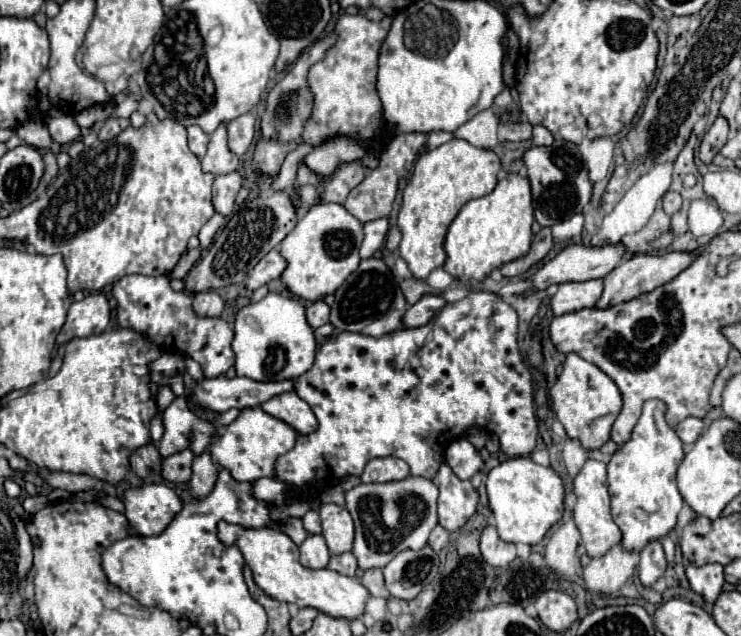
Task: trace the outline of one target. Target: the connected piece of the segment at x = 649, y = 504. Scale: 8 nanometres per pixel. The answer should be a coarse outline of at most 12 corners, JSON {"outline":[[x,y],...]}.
{"outline":[[647,401],[607,465],[627,551],[667,537],[683,507],[683,443]]}

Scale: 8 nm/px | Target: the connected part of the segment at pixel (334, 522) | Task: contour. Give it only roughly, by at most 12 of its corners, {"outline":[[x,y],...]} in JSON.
{"outline":[[321,505],[321,535],[331,555],[353,547],[345,507]]}

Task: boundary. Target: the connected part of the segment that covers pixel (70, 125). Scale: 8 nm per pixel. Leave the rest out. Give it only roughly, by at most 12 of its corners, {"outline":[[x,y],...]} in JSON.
{"outline":[[72,116],[50,117],[47,125],[59,145],[81,139]]}

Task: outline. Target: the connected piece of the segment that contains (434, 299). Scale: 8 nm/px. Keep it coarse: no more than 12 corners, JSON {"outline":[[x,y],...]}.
{"outline":[[423,295],[403,315],[405,329],[427,325],[445,299]]}

